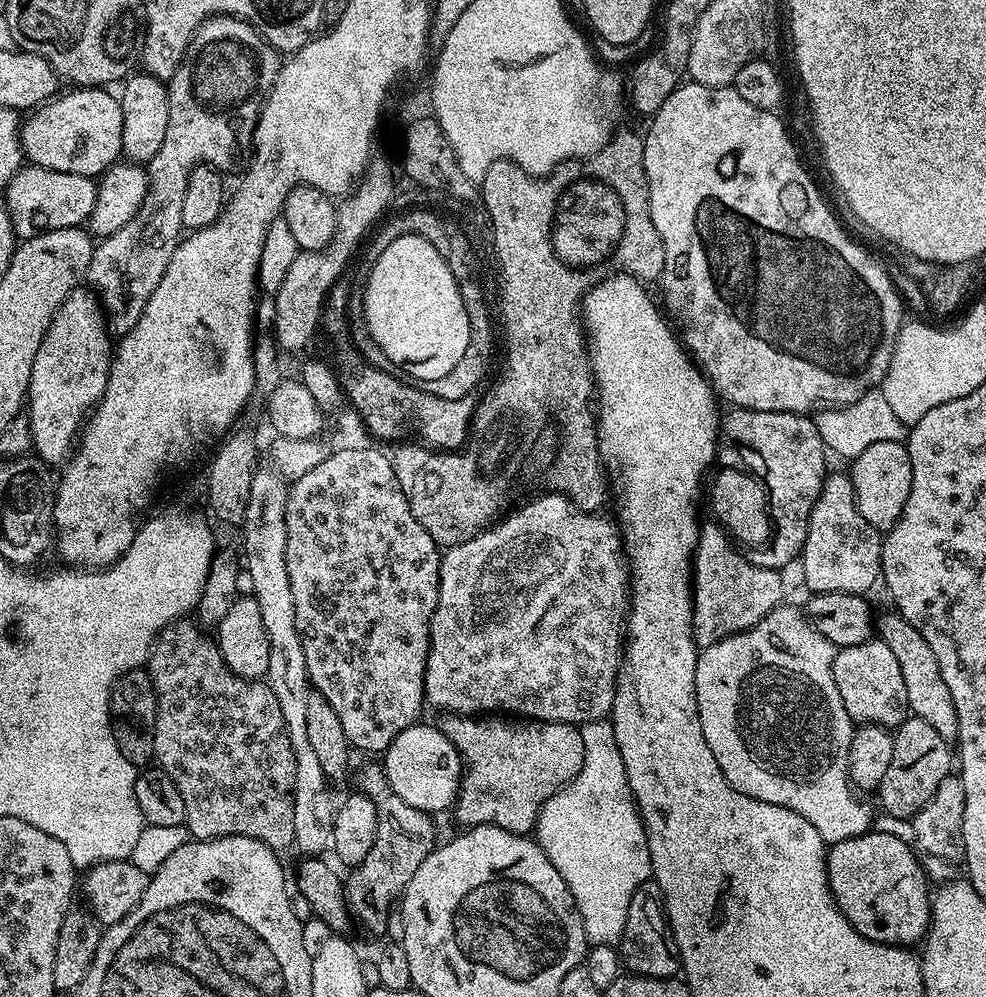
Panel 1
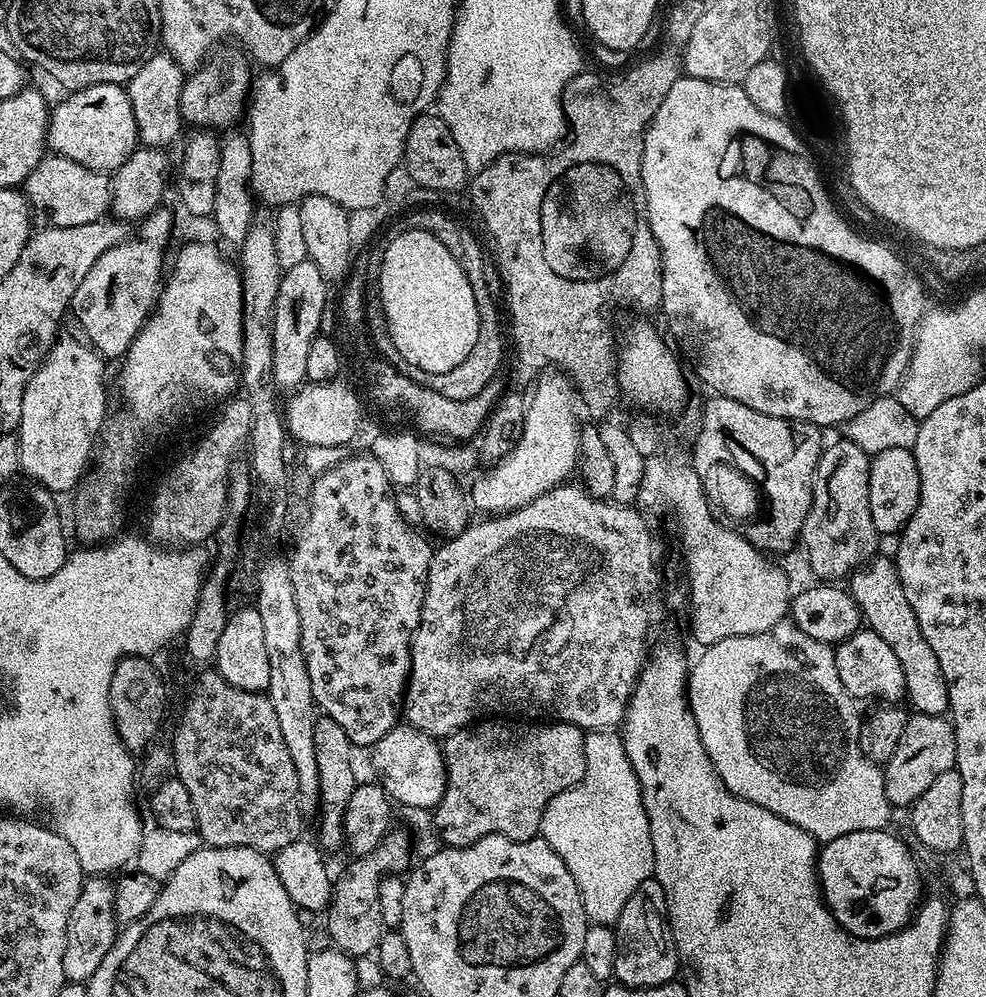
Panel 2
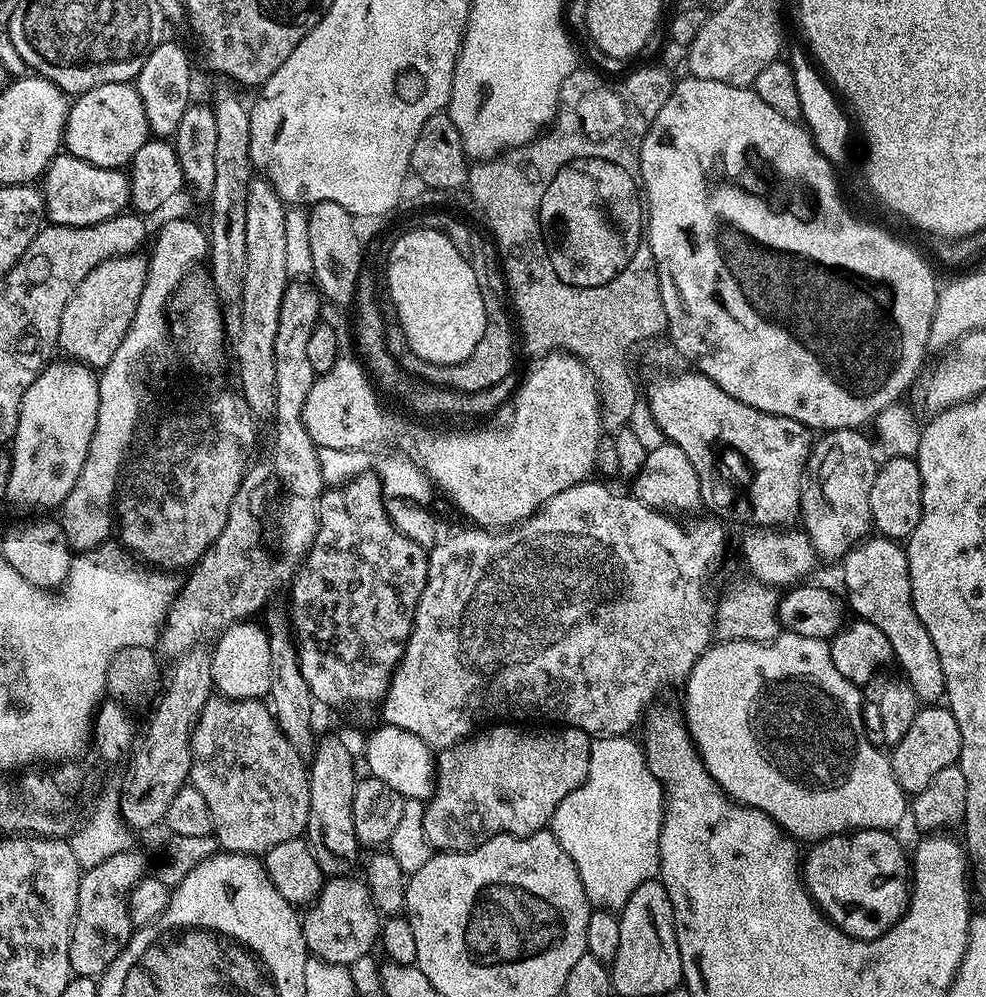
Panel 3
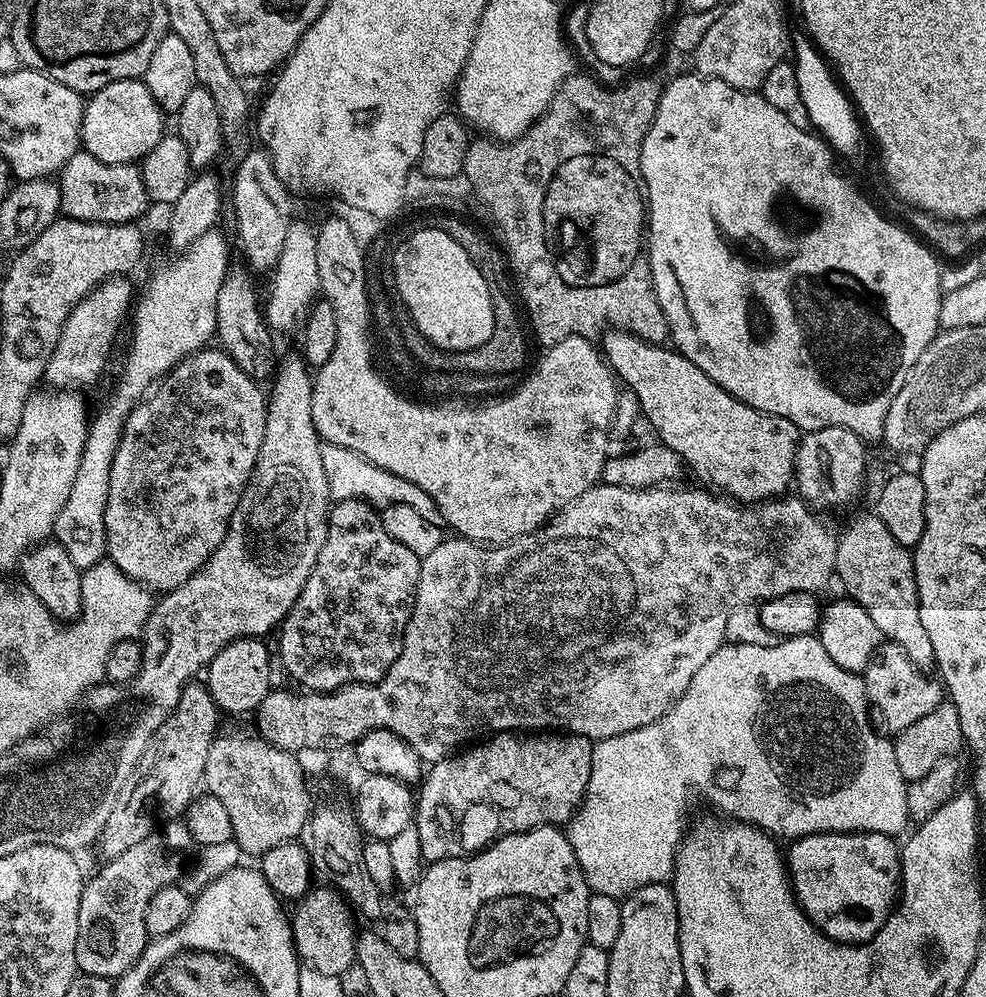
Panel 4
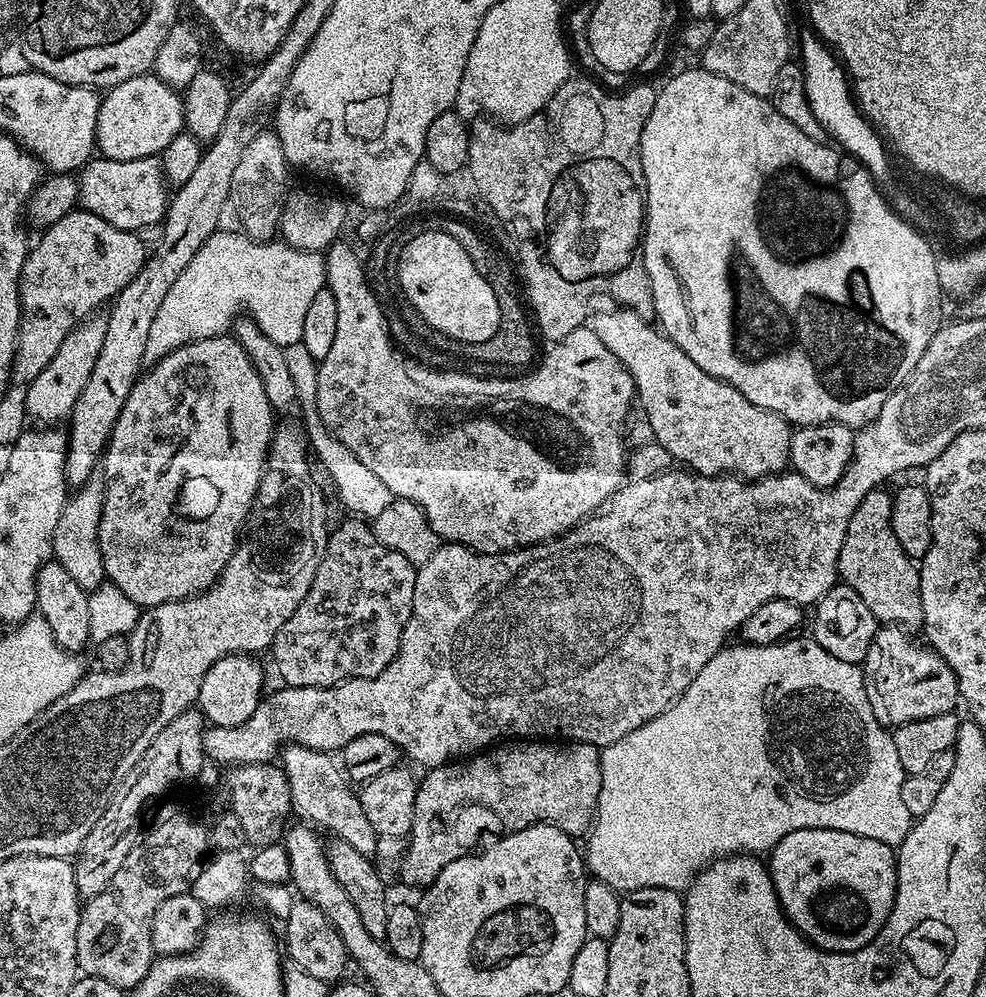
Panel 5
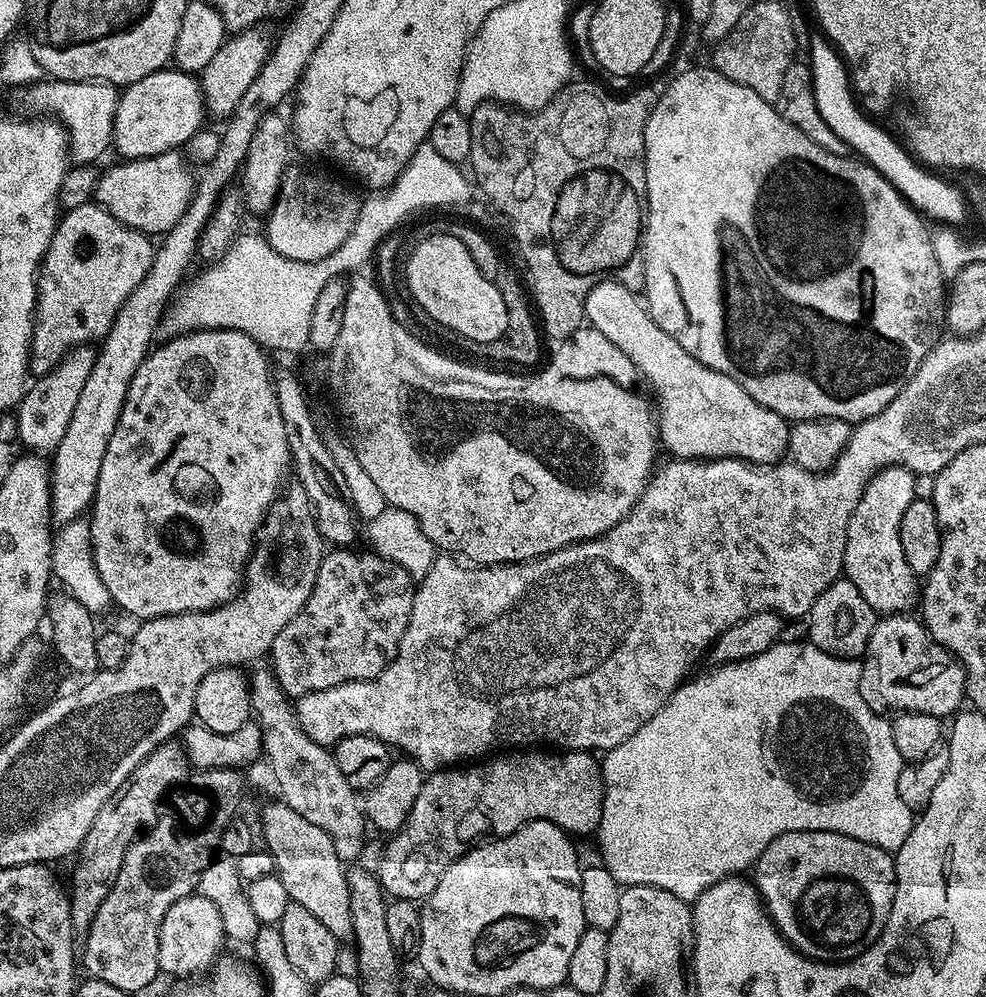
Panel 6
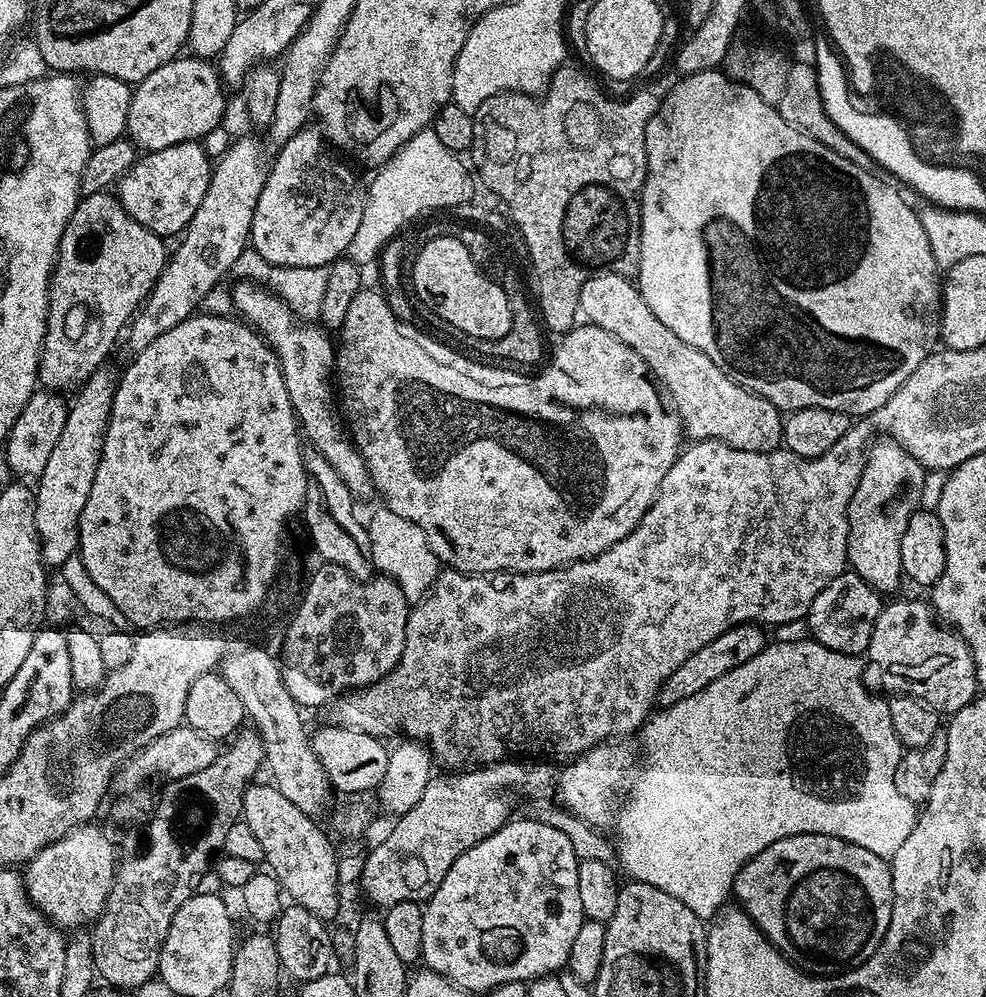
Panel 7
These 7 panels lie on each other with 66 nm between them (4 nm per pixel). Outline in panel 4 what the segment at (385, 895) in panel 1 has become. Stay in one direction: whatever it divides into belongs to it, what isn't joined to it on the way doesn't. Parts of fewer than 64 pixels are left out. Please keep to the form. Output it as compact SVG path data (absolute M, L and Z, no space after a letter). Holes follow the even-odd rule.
M320 886L324 888L313 887L308 895L303 897L295 905L296 913L291 913L292 921L292 940L296 943L296 954L307 967L320 971L322 974L343 977L344 972L349 966L356 963L356 938L358 928L352 925L353 909L348 900L340 895L335 888L331 886Z

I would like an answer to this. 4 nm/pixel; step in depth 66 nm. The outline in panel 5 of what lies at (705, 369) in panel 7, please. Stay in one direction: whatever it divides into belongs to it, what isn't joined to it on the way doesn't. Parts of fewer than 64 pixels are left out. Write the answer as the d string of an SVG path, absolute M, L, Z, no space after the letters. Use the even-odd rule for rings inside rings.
M612 306L609 312L600 312L591 317L590 327L594 334L598 334L598 338L602 338L602 346L606 346L606 350L610 350L610 354L614 354L614 358L618 358L618 362L622 364L630 374L630 378L636 387L638 404L644 407L644 416L648 419L648 424L652 427L651 439L655 443L662 445L672 455L673 461L684 464L685 469L697 472L700 476L723 476L725 474L735 474L745 481L760 480L764 476L775 476L789 467L790 461L790 442L794 431L793 425L783 420L778 414L774 414L770 410L762 410L762 406L754 406L754 402L750 402L746 398L742 398L742 394L738 394L738 390L734 390L734 386L730 386L726 382L722 382L718 378L714 378L710 374L706 374L702 370L702 366L694 366L694 362L690 362L688 355L681 350L673 340L669 340L663 331L657 330L655 327L648 328L649 321L643 316L639 316L637 312L623 306Z

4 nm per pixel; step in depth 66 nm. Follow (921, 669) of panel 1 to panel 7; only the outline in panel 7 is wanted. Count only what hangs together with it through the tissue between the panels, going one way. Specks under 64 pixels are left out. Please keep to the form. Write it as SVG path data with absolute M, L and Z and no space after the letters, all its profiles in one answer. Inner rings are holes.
M887 438L881 441L881 444L876 442L869 447L860 481L848 507L848 568L857 572L874 591L887 594L899 586L900 580L905 579L900 536L906 534L906 526L912 513L920 508L920 491L923 488L926 469L895 442Z

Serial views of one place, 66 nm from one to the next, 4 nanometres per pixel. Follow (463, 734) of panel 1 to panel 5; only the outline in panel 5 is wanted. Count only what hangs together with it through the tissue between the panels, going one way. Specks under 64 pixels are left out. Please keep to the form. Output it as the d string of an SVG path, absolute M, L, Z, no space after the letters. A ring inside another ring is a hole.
M575 742L513 744L516 744L513 748L493 746L479 754L427 769L423 773L424 777L419 777L412 831L406 837L406 847L398 863L398 871L406 883L423 885L438 878L447 864L469 855L487 832L489 837L499 838L510 832L526 830L535 824L549 824L558 826L558 830L567 836L580 838L591 829L592 821L598 815L598 794L602 786L601 749L592 744Z

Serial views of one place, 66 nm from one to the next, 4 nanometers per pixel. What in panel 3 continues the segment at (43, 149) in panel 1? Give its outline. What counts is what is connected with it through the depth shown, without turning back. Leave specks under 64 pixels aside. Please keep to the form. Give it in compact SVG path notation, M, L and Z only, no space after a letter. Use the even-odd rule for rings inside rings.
M131 83L94 86L71 101L63 147L71 156L82 158L94 166L119 168L131 165L134 154L150 139L146 122L146 106Z

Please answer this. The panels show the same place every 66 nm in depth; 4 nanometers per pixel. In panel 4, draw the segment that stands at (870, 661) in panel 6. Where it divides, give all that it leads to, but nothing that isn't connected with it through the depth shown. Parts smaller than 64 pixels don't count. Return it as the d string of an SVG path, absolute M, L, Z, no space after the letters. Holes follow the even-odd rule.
M891 642L881 643L871 664L864 669L864 693L868 699L868 714L873 728L882 736L895 738L906 726L918 722L938 705L945 703L946 693L939 679L928 680L929 673L914 666L902 650Z

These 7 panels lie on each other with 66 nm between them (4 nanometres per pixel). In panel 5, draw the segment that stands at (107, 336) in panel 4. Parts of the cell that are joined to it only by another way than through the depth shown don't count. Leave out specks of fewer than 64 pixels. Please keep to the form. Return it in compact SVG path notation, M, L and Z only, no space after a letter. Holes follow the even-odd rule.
M93 314L87 320L81 320L70 330L70 334L62 338L62 346L58 346L54 358L48 360L48 365L42 370L42 374L38 374L38 378L34 378L28 384L24 411L31 419L33 416L37 420L35 422L37 425L56 426L61 423L59 420L67 421L71 417L74 402L78 402L78 394L82 394L82 386L86 386L87 380L90 379L90 370L94 370L94 362L98 362L98 354L102 351L102 341L106 338L107 325L107 319L100 314Z

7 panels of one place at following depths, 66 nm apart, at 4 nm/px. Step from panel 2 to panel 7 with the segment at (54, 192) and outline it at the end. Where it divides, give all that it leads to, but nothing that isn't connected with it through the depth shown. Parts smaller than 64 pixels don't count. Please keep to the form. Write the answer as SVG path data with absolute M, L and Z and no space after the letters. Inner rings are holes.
M187 140L166 150L141 155L121 180L118 181L118 199L134 222L148 228L161 238L179 237L188 227L194 210L202 202L212 177L213 165L204 153L203 143Z

